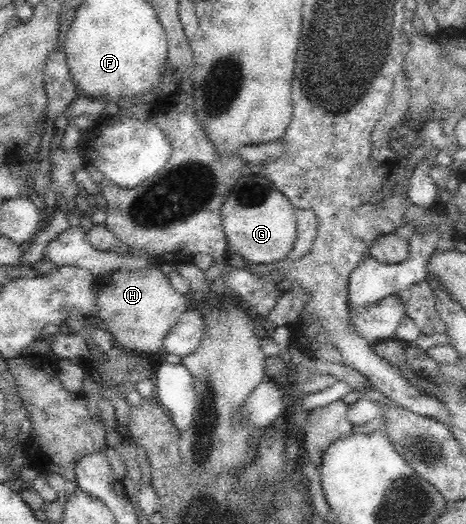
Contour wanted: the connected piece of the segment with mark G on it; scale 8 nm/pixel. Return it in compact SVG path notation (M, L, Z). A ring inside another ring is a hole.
M245 169L228 191L222 210L222 227L227 244L248 264L276 264L284 260L297 239L297 208L262 174Z

